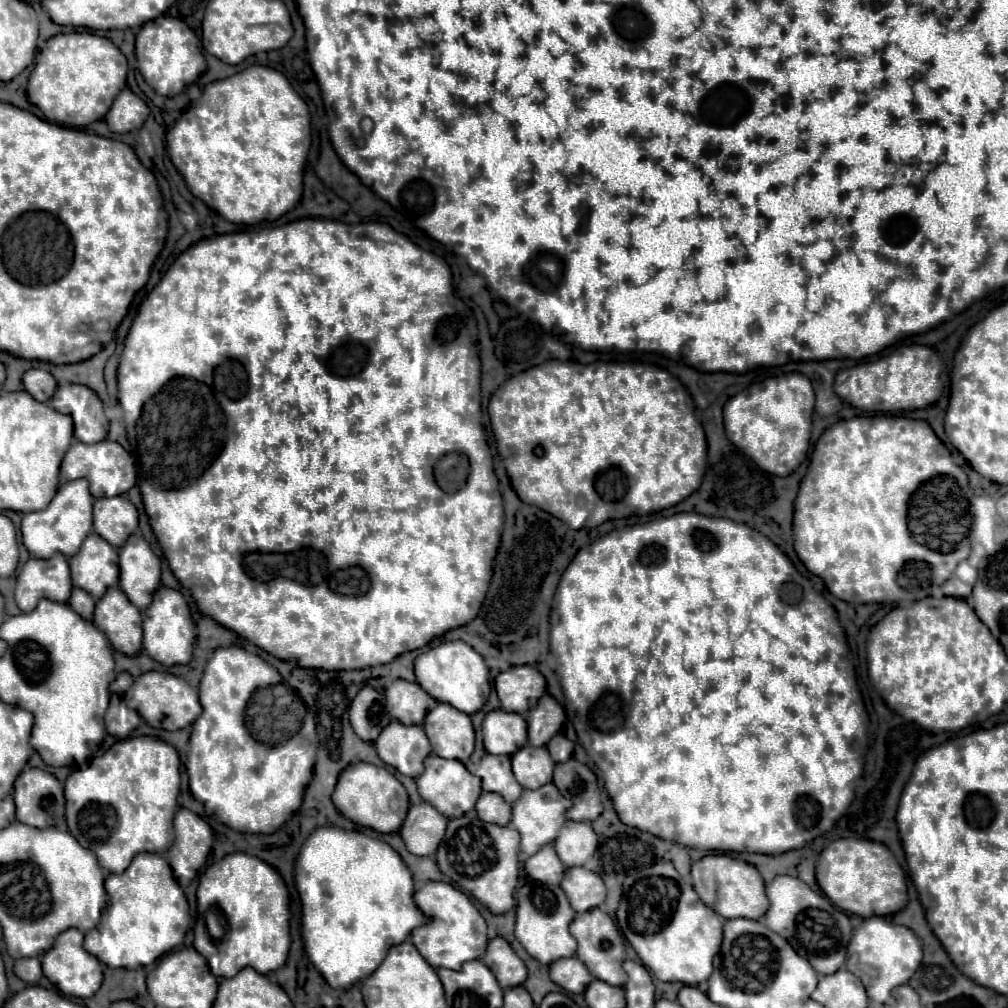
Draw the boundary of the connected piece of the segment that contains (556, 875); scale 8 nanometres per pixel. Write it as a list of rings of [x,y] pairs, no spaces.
[[[552,845],[542,847],[536,855],[532,855],[526,863],[524,863],[526,873],[540,883],[554,883],[558,885],[560,879],[564,877],[564,865],[560,863],[556,851]]]

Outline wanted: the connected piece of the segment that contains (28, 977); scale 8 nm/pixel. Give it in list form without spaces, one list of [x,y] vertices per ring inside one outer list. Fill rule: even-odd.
[[[32,957],[32,959],[18,959],[18,961],[14,963],[14,973],[16,973],[22,981],[26,981],[26,983],[30,983],[30,985],[38,983],[40,977],[42,977],[40,959],[36,959],[36,957]]]

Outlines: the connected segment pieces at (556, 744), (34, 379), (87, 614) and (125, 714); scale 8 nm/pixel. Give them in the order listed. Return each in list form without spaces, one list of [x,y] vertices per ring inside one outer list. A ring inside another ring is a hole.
[[[556,735],[550,739],[550,743],[546,745],[554,763],[564,763],[572,757],[572,751],[574,751],[574,743],[570,739],[566,739],[564,735]]]
[[[30,369],[30,371],[26,371],[26,375],[24,375],[22,381],[24,381],[24,389],[36,401],[42,401],[42,403],[50,401],[52,395],[54,395],[54,391],[56,391],[56,387],[58,387],[54,375],[48,373],[48,371],[44,371],[44,369]]]
[[[74,587],[68,605],[70,605],[80,617],[84,617],[84,619],[92,619],[92,611],[94,611],[96,601],[94,601],[86,591],[80,591],[80,587]]]
[[[112,695],[110,707],[106,711],[106,731],[112,737],[126,739],[140,723],[142,723],[140,715],[136,711],[132,711],[130,707],[126,707],[126,703],[122,701],[120,695]]]

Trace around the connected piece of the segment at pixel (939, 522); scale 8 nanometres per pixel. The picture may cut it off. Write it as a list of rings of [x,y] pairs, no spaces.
[[[870,415],[870,417],[852,417],[846,421],[840,421],[826,429],[812,453],[810,467],[806,477],[800,483],[798,497],[794,501],[794,549],[806,569],[826,583],[830,593],[834,593],[838,599],[848,603],[894,603],[894,601],[918,601],[926,599],[932,593],[932,587],[942,585],[948,577],[952,577],[956,565],[964,561],[970,555],[970,543],[968,543],[968,529],[970,523],[958,523],[960,517],[966,515],[968,509],[968,495],[970,485],[964,469],[954,463],[950,451],[942,441],[936,437],[936,433],[930,429],[926,421],[906,419],[900,415]]]

